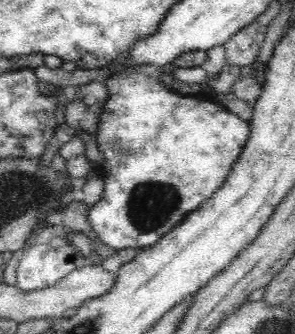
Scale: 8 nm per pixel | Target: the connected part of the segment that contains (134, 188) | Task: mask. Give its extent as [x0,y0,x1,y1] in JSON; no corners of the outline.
[87,65,249,251]

